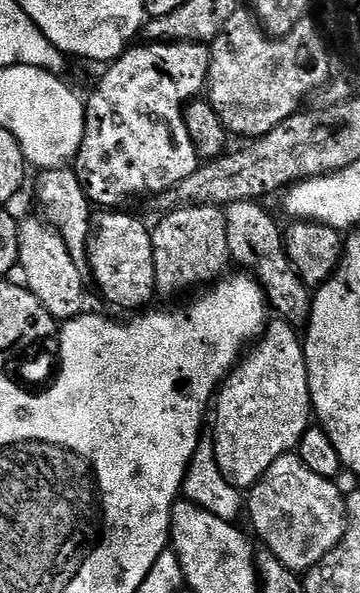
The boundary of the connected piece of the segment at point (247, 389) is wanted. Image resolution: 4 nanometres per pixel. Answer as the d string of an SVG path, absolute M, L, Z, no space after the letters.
M271 321L262 337L249 347L245 357L223 381L216 395L217 406L218 411L215 414L213 411L212 414L216 464L220 464L221 475L230 484L241 490L249 490L262 478L268 468L272 468L272 464L276 464L276 460L280 460L280 456L297 451L304 432L312 425L306 348L299 331L289 322Z

